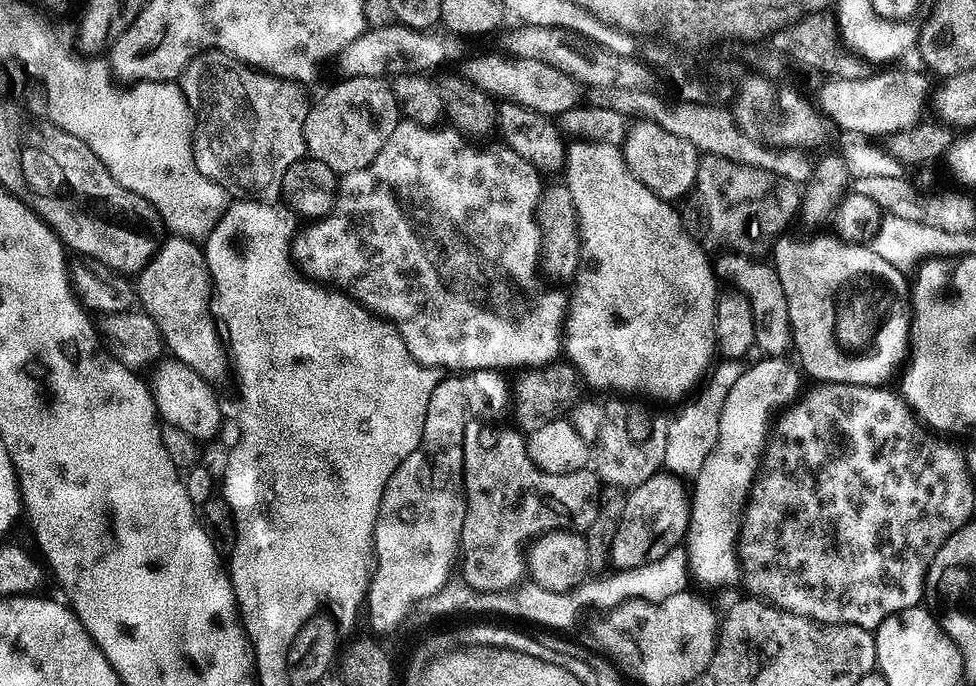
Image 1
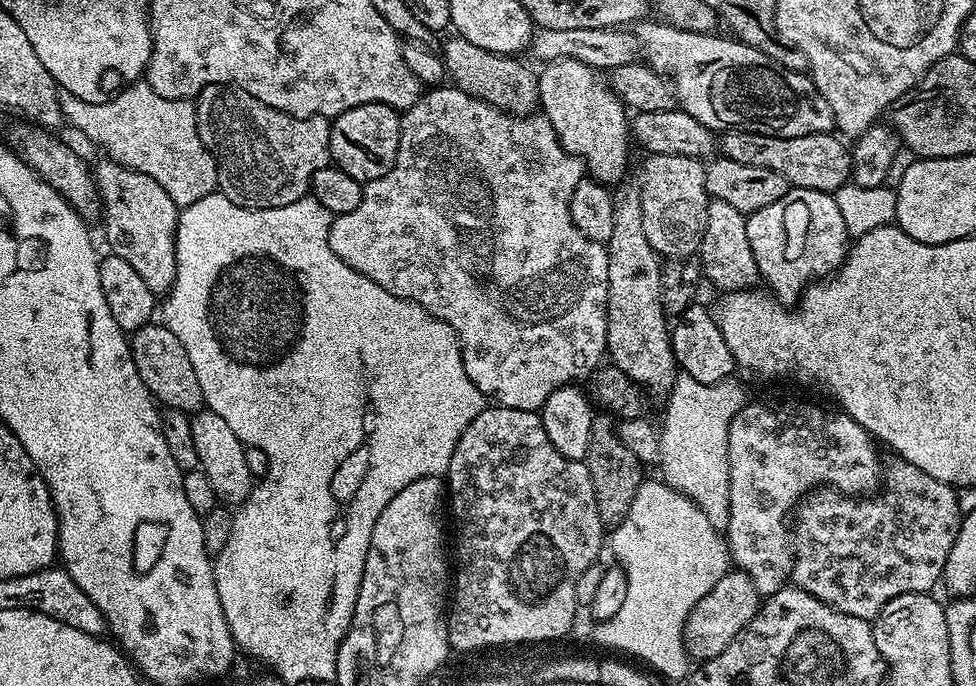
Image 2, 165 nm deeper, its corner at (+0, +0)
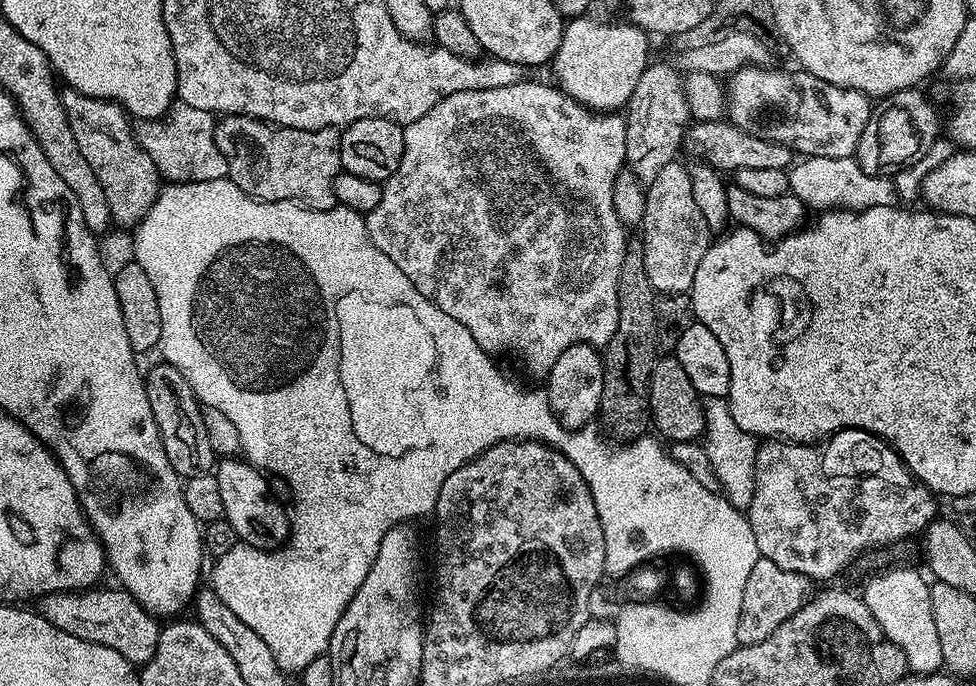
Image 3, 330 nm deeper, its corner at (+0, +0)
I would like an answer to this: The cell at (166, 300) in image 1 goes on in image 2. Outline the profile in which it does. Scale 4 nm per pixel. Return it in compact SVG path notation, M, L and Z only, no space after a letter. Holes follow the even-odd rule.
M101 158L94 164L99 207L104 208L104 236L111 255L123 258L157 294L167 293L176 277L176 222L174 198L146 174L122 166L116 160Z

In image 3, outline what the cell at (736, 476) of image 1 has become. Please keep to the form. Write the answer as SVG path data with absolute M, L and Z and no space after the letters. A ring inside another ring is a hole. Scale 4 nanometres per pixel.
M841 428L840 431L831 433L823 442L810 444L797 444L783 438L765 439L756 450L756 489L754 498L746 509L746 515L754 530L754 538L758 542L758 550L763 559L782 566L782 570L797 572L813 582L819 582L819 580L828 580L831 576L838 575L855 556L862 555L867 548L876 548L879 544L892 544L895 540L914 535L915 532L916 535L923 533L929 523L937 519L936 500L937 497L908 471L908 467L904 465L899 454L892 449L891 444L861 428Z

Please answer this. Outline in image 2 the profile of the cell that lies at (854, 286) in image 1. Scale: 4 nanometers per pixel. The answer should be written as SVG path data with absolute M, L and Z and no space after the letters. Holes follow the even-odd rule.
M789 187L778 202L770 202L770 206L762 206L762 210L747 213L746 238L750 238L750 250L760 271L760 280L768 283L765 284L767 291L785 306L795 305L809 284L831 276L844 263L850 247L846 222L842 222L842 210L838 210L835 195L809 188Z

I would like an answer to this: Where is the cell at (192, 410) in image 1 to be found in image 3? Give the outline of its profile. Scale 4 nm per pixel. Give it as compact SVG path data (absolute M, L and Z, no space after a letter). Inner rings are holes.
M224 458L215 465L214 475L218 478L223 519L234 526L237 541L254 546L257 550L275 550L287 541L290 535L289 513L283 503L271 496L269 477L261 469L240 458Z

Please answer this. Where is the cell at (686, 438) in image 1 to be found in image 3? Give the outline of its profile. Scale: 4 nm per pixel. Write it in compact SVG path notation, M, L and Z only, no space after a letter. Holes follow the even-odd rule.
M709 396L704 405L704 435L702 443L706 454L710 458L710 466L714 466L714 472L720 483L720 492L731 502L734 507L746 510L754 498L756 489L756 450L758 447L757 437L751 436L738 422L734 422L734 414L730 414L730 406L723 396Z

